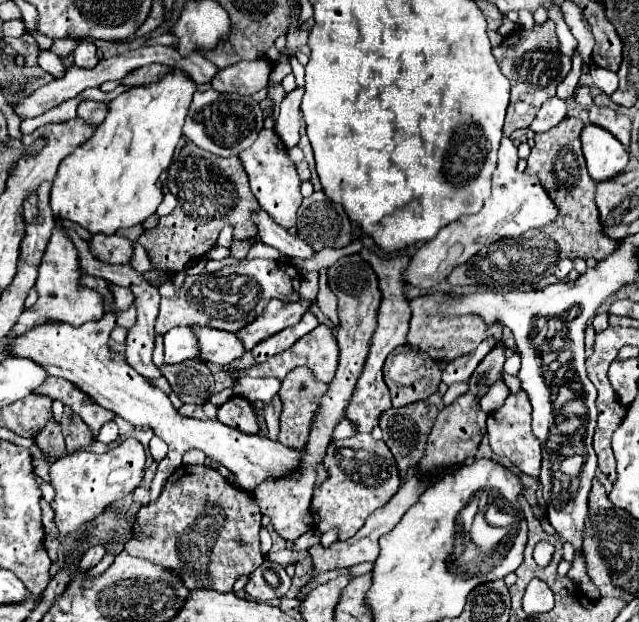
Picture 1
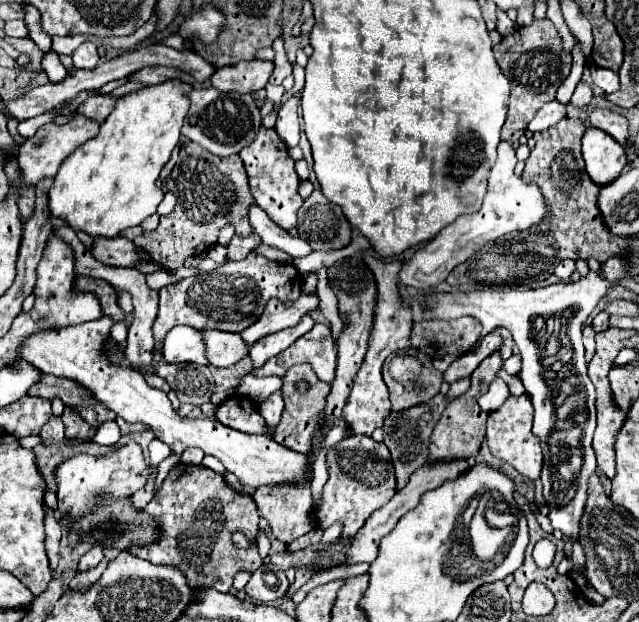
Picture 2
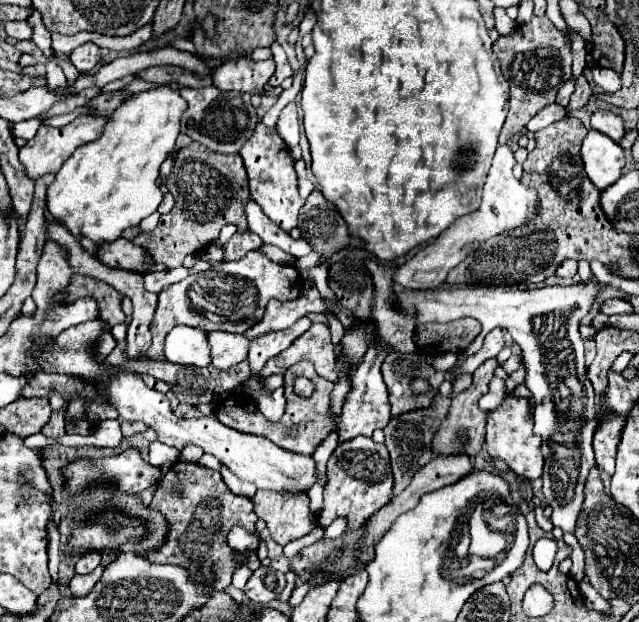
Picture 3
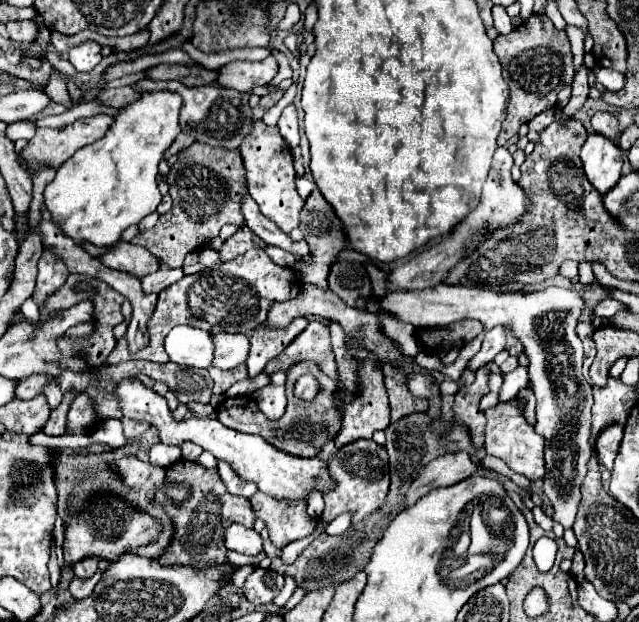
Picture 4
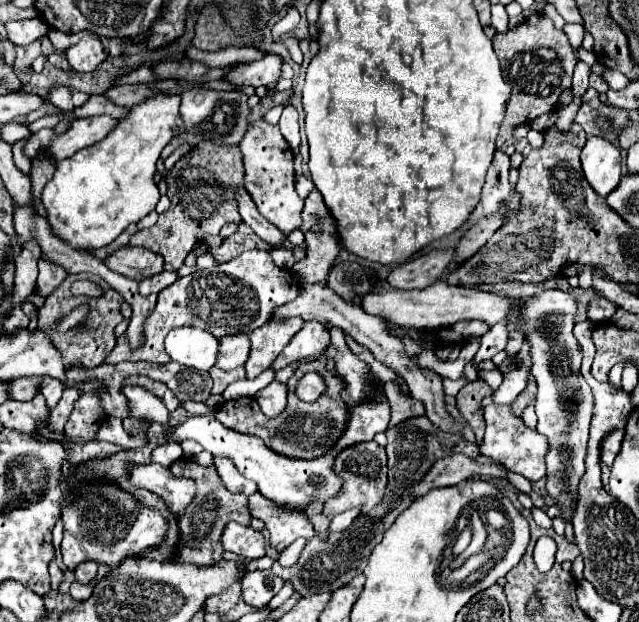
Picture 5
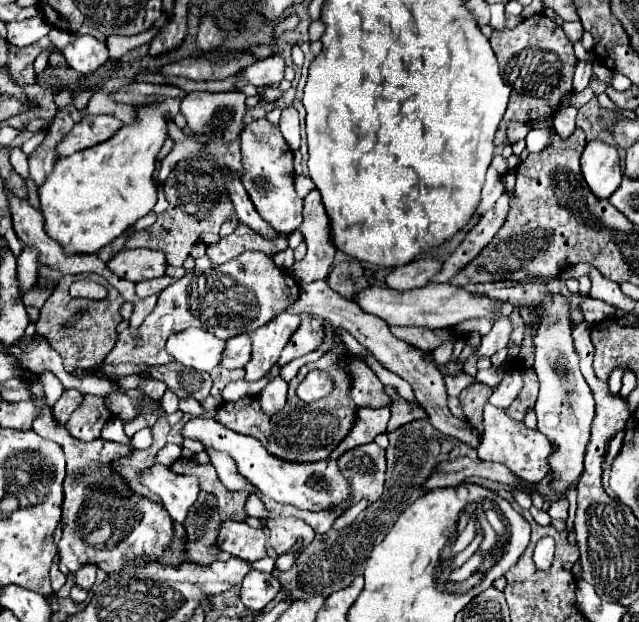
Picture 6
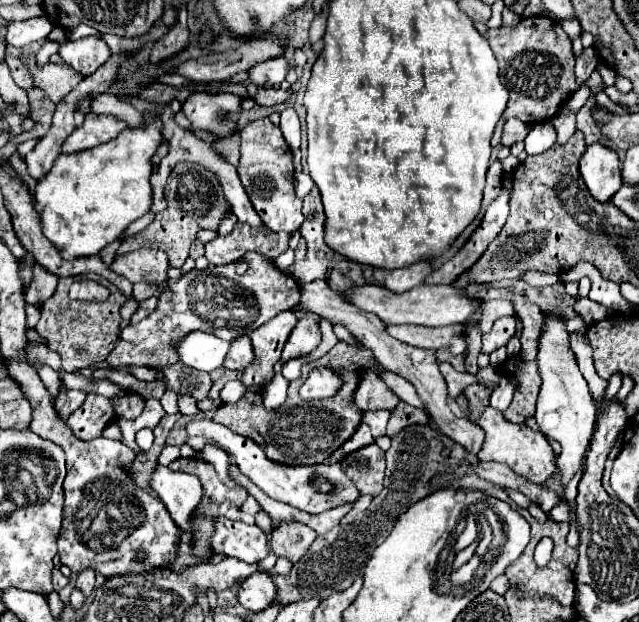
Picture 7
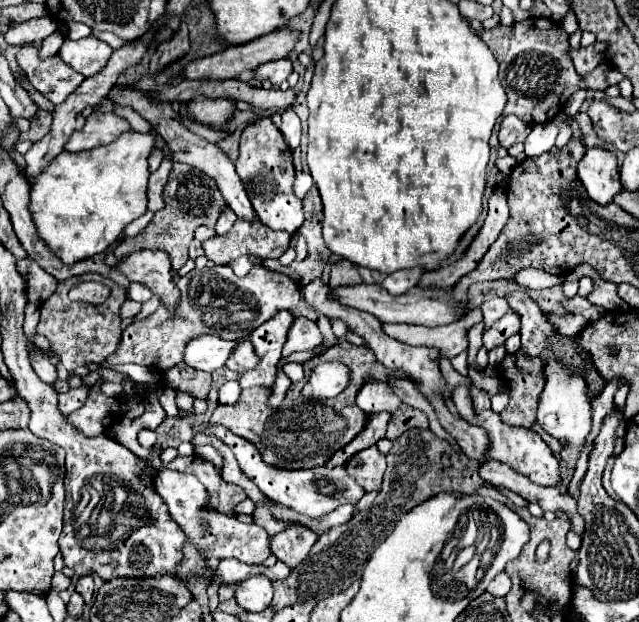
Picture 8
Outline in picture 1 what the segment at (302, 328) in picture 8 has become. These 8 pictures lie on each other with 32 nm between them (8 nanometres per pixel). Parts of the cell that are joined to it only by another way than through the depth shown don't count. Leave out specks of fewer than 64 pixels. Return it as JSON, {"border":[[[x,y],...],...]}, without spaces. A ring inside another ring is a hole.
{"border":[[[320,324],[316,330],[308,332],[304,338],[300,338],[300,342],[294,342],[288,350],[272,356],[268,362],[262,362],[262,366],[256,366],[256,364],[254,364],[254,366],[244,368],[244,370],[230,370],[230,374],[232,374],[234,380],[244,378],[244,376],[256,376],[256,378],[260,378],[260,376],[272,376],[272,378],[284,380],[284,376],[286,376],[290,370],[294,370],[294,368],[298,368],[298,366],[306,366],[306,368],[312,370],[316,382],[328,384],[328,382],[332,382],[332,378],[334,378],[334,374],[336,374],[338,354],[340,354],[340,350],[338,350],[338,342],[336,342],[336,336],[334,336],[332,328]]]}

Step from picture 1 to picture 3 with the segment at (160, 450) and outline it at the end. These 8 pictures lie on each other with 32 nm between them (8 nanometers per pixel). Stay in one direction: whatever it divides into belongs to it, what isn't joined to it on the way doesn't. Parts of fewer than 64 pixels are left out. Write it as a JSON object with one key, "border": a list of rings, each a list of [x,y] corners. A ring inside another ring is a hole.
{"border":[[[152,442],[150,444],[150,464],[152,466],[162,466],[164,462],[170,462],[170,460],[176,460],[178,458],[178,450],[172,448],[172,446],[166,446],[162,442]]]}

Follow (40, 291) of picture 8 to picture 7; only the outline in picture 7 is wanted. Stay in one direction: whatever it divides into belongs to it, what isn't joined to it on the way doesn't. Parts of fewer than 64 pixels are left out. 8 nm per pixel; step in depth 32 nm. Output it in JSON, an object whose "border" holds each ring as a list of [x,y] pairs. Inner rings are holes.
{"border":[[[34,266],[34,280],[28,286],[28,290],[24,292],[24,300],[26,304],[34,304],[34,306],[42,306],[42,302],[56,290],[58,278],[54,278],[50,272],[46,272],[42,266]]]}

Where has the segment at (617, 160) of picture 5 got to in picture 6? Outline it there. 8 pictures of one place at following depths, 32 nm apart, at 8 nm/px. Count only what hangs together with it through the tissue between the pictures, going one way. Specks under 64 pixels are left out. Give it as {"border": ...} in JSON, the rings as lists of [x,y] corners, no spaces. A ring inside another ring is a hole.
{"border":[[[590,140],[580,158],[582,176],[598,198],[608,198],[622,180],[618,150],[602,140]]]}

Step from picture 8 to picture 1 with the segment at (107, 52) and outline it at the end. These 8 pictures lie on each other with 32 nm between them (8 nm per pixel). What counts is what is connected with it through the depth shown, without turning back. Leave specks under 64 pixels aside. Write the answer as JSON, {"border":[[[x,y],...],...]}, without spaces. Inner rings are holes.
{"border":[[[80,42],[74,50],[74,64],[78,68],[92,68],[98,64],[98,56],[96,56],[96,46],[92,42]]]}

